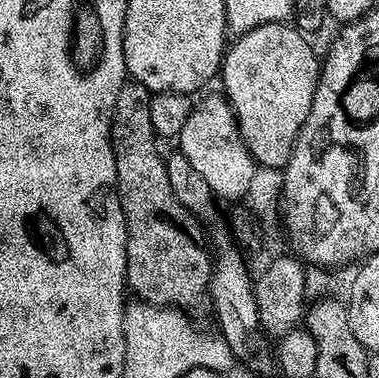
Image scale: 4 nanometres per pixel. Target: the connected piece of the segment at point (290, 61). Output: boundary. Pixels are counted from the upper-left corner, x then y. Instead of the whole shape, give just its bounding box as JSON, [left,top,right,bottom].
[221,23,321,170]

